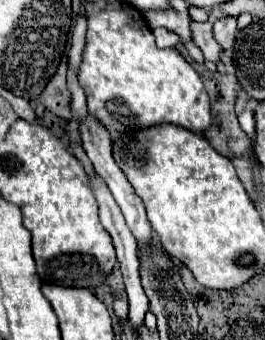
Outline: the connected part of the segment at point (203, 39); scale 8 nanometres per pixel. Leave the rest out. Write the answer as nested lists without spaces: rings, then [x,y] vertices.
[[[191,21],[191,33],[193,33],[193,43],[203,51],[207,61],[217,61],[219,53],[223,51],[217,41],[213,39],[213,31],[211,31],[211,23],[195,23]]]

